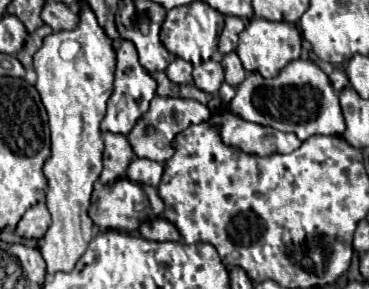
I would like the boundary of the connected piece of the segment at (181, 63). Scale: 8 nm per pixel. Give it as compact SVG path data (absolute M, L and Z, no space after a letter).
M182 58L172 60L166 68L166 74L174 84L192 84L192 64Z

